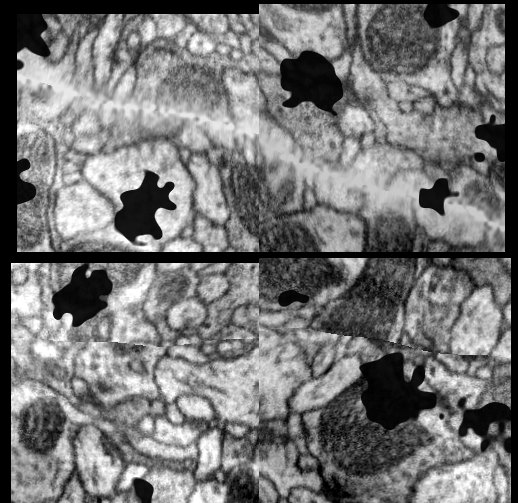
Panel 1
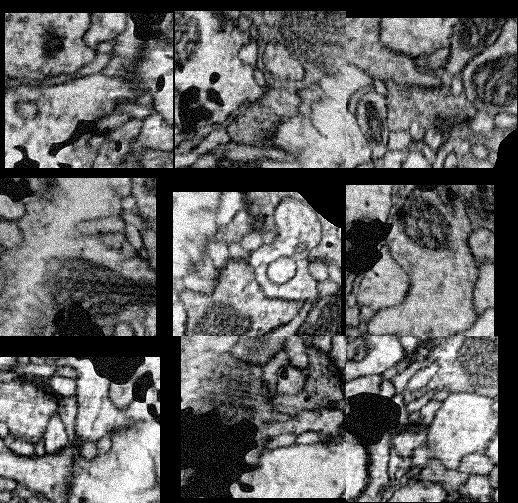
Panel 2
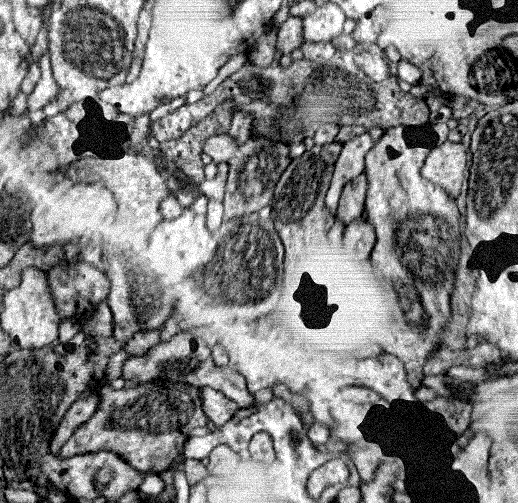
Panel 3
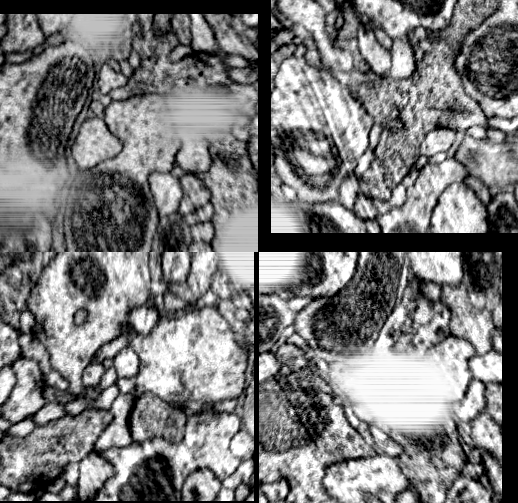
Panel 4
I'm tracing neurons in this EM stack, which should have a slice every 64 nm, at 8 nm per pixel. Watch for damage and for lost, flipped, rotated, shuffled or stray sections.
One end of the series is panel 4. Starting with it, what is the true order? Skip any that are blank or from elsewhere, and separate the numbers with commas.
4, 1, 3, 2

